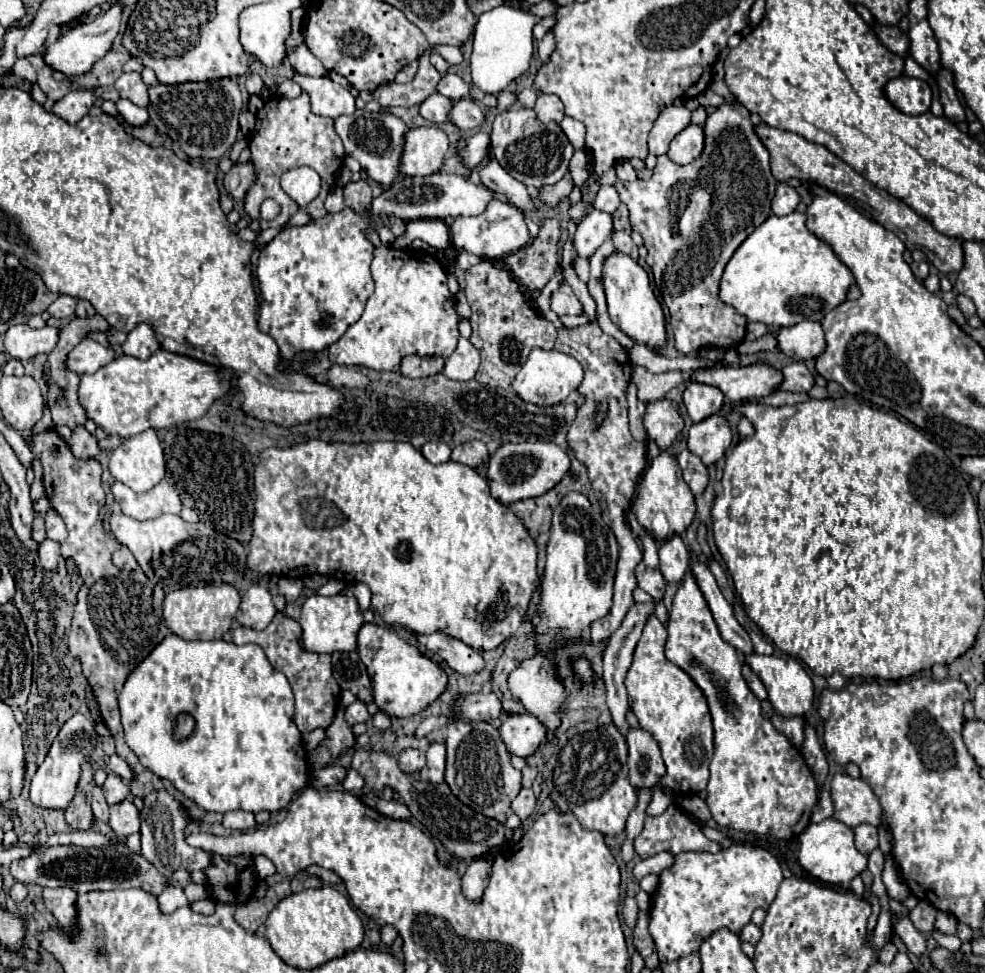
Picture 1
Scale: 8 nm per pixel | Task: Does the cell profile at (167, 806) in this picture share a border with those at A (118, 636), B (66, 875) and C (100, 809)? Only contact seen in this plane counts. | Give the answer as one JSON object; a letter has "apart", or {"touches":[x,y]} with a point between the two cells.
{"A":{"touches":[152,791]},"B":{"touches":[160,870]},"C":"apart"}

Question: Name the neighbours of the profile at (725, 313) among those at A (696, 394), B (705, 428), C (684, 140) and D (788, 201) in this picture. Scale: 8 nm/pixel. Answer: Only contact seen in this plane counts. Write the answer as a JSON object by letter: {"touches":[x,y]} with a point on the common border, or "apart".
{"A":"apart","B":"apart","C":{"touches":[703,145]},"D":{"touches":[772,198]}}

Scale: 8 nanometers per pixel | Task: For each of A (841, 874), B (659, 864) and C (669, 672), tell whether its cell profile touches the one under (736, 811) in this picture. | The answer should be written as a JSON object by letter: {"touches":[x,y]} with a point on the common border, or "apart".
{"A":{"touches":[803,829]},"B":"apart","C":{"touches":[702,695]}}

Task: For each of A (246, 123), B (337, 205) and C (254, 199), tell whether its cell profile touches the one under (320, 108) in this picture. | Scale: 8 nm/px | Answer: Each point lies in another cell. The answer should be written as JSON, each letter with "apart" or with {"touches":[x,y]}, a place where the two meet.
{"A":"apart","B":"apart","C":{"touches":[312,110]}}

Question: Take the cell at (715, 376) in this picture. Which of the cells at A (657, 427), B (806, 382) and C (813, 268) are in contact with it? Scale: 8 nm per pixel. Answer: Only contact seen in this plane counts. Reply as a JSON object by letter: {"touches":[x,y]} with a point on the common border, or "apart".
{"A":"apart","B":{"touches":[781,379]},"C":"apart"}

